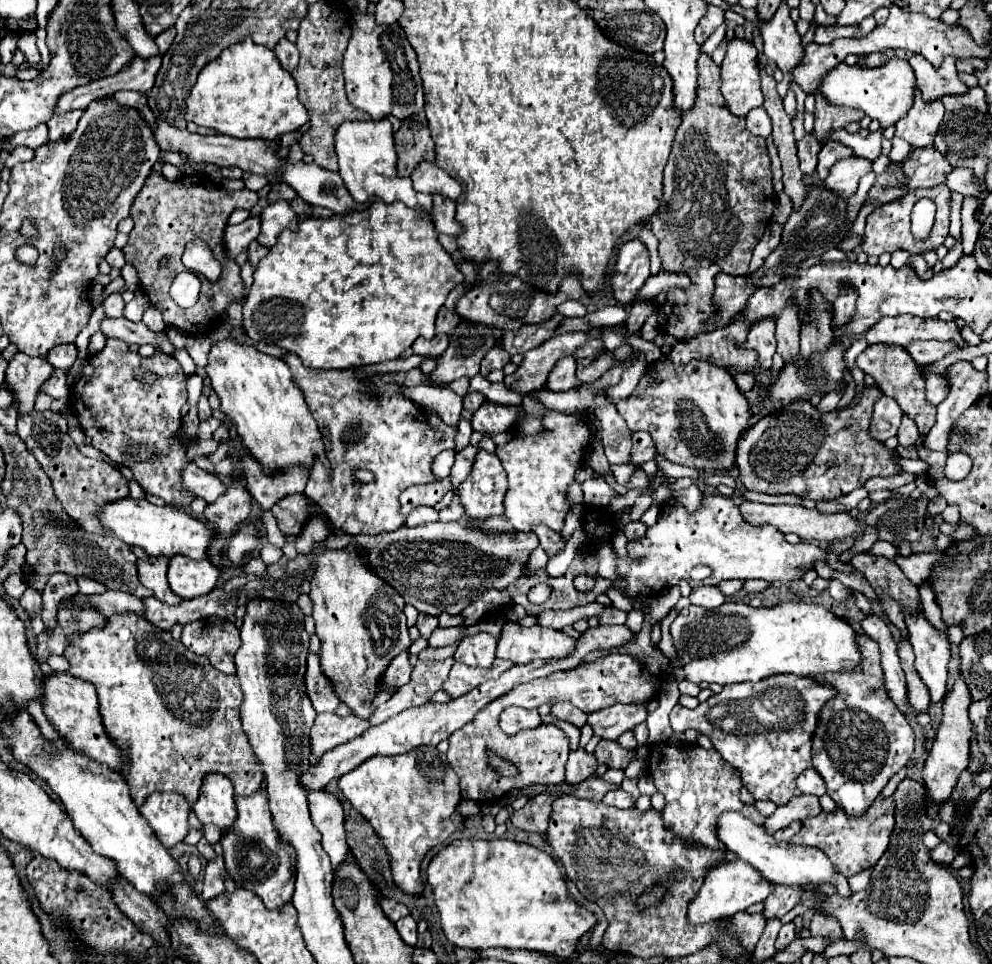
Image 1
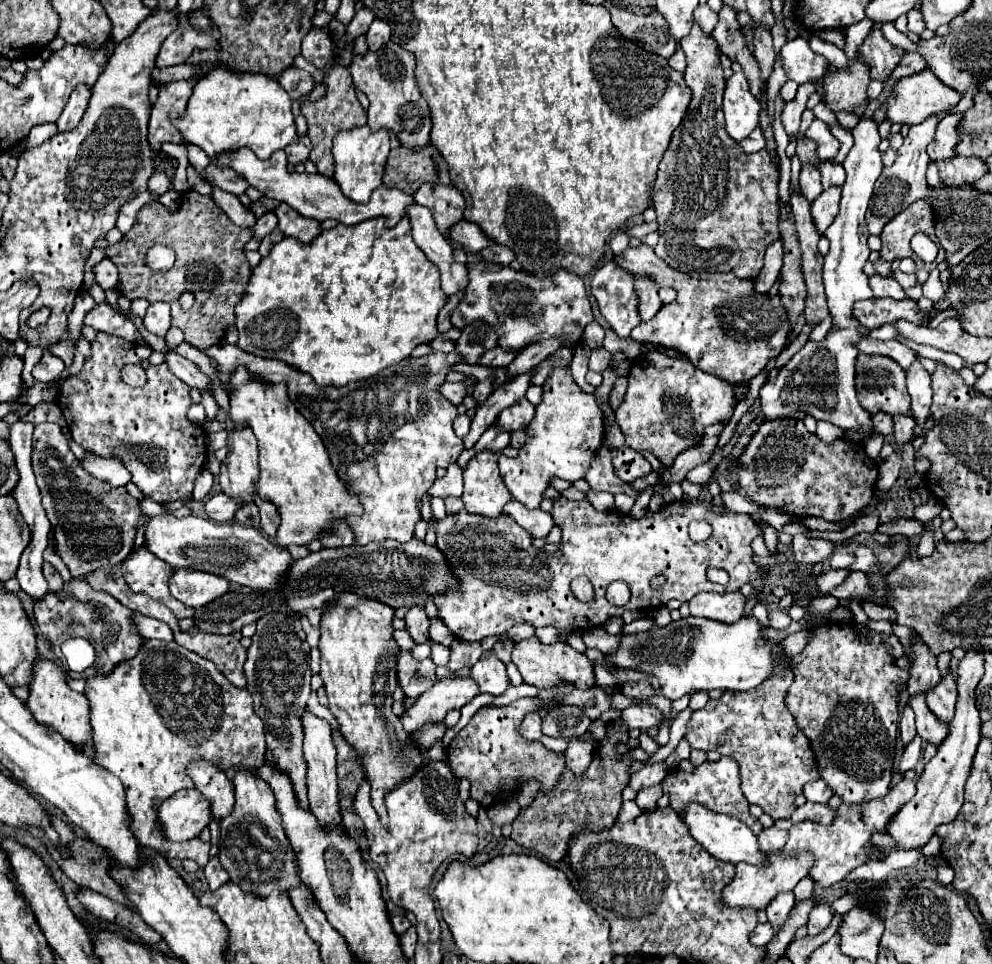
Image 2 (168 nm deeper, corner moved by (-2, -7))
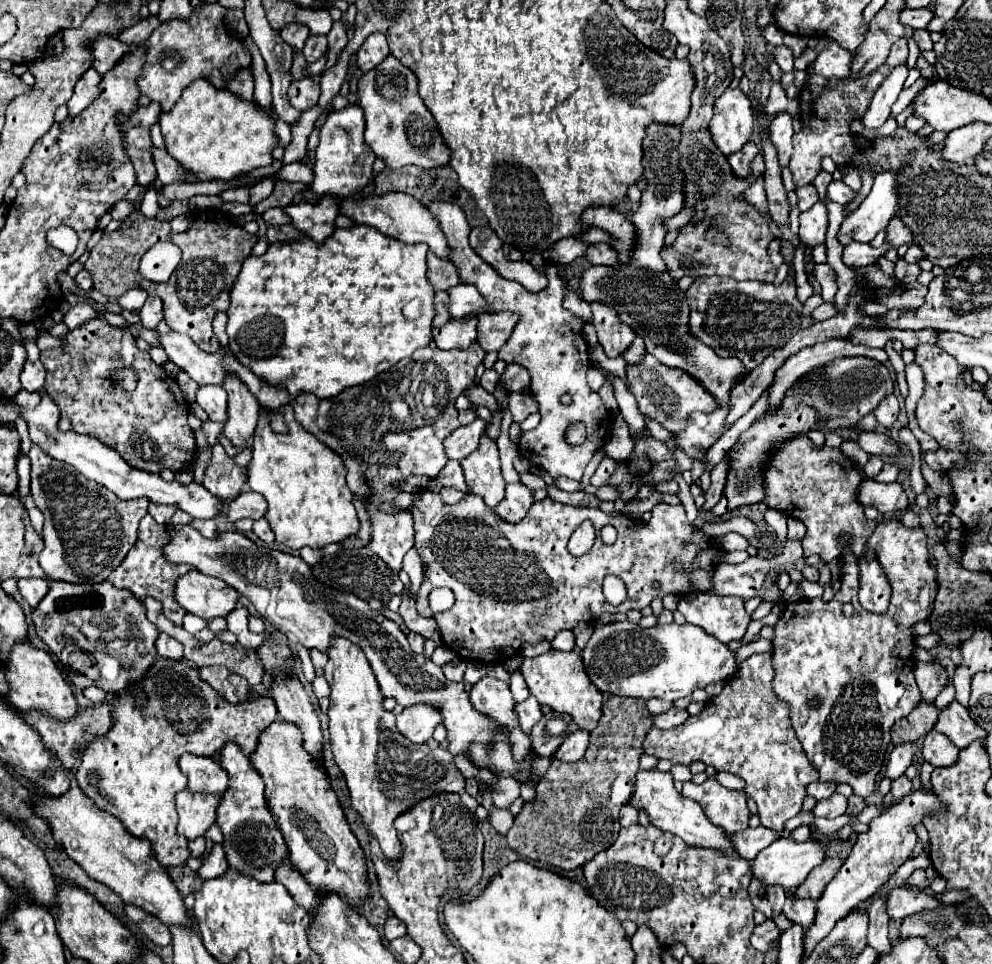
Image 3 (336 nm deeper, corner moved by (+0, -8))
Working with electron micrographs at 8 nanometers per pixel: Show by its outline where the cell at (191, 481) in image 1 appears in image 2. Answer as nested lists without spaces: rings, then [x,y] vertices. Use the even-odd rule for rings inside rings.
[[[216,494],[206,502],[206,514],[214,522],[230,522],[234,520],[236,510],[240,508],[238,498],[230,498],[226,494]]]

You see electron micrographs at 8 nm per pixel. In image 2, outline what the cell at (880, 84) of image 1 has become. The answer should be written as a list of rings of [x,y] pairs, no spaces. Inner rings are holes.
[[[922,70],[914,76],[902,78],[896,82],[896,88],[892,90],[892,96],[888,98],[888,102],[884,104],[888,108],[888,120],[890,122],[900,122],[900,124],[920,124],[930,116],[938,116],[948,108],[954,108],[958,102],[962,100],[962,94],[958,94],[956,90],[948,88],[946,84],[942,84],[932,70]]]

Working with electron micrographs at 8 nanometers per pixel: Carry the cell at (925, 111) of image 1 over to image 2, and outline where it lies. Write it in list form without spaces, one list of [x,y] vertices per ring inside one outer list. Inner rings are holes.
[[[956,112],[956,114],[946,114],[944,120],[940,120],[940,124],[936,128],[936,138],[928,146],[928,154],[932,160],[948,160],[948,158],[956,156],[956,152],[954,152],[954,148],[958,146],[956,128],[962,118],[964,118],[962,112]]]

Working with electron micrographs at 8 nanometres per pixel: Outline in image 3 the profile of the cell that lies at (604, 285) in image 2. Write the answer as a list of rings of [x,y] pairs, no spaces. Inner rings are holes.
[[[592,301],[592,315],[592,323],[596,327],[600,345],[604,347],[604,353],[608,357],[618,357],[620,353],[624,353],[634,339],[632,327],[620,321],[618,311],[612,305],[600,301]]]

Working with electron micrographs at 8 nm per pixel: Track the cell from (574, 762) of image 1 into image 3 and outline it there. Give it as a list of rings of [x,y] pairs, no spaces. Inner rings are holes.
[[[578,729],[578,731],[570,733],[568,739],[564,739],[564,743],[558,747],[554,757],[558,761],[564,761],[564,763],[580,761],[584,751],[586,751],[586,747],[588,747],[588,739],[590,739],[590,733],[584,731],[584,729]]]

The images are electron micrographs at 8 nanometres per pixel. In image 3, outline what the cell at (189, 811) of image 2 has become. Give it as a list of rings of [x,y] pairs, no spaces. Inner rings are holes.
[[[188,789],[176,793],[178,809],[178,833],[186,839],[196,839],[206,833],[206,829],[216,821],[216,807],[220,803],[218,795],[190,793]]]

